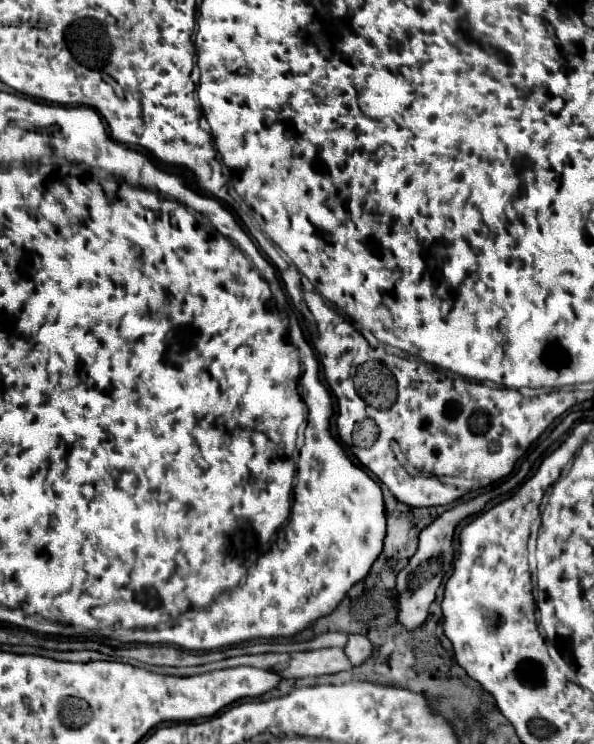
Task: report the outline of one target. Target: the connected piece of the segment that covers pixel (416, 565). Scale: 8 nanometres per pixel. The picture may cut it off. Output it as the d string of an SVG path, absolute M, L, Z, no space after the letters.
M487 493L479 495L475 499L463 501L463 503L455 505L453 509L445 511L443 515L439 515L427 529L421 531L417 553L411 557L407 567L403 571L399 571L399 575L397 575L397 593L399 593L397 623L403 629L413 631L413 629L417 629L417 627L421 627L425 623L425 619L429 615L429 605L435 599L435 591L441 585L443 575L449 571L449 567L453 563L453 547L451 547L451 543L453 543L453 533L455 533L457 523L463 521L465 517L473 515L473 513L479 513L485 507L487 501L489 501Z

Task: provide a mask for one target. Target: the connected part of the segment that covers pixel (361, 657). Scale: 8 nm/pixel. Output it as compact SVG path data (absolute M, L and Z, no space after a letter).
M349 635L349 643L345 645L345 655L349 657L351 665L361 665L371 653L371 641L365 635Z

